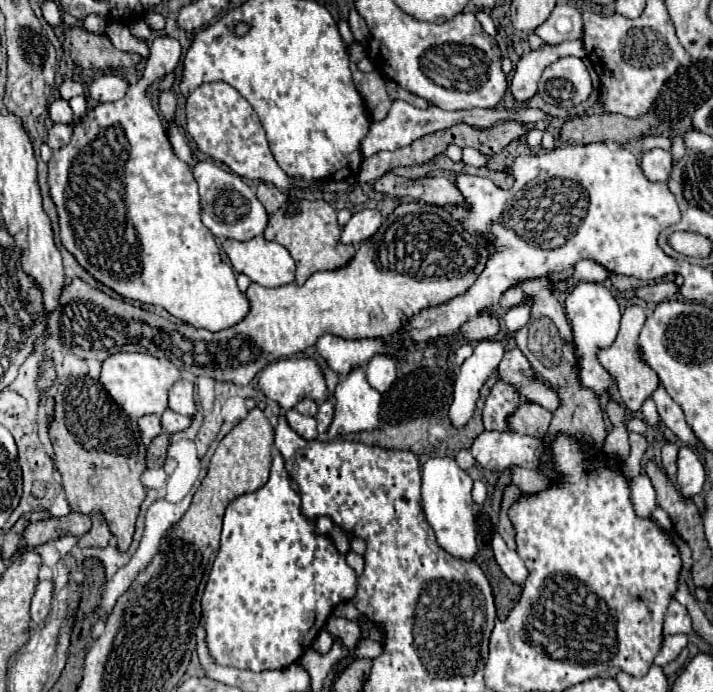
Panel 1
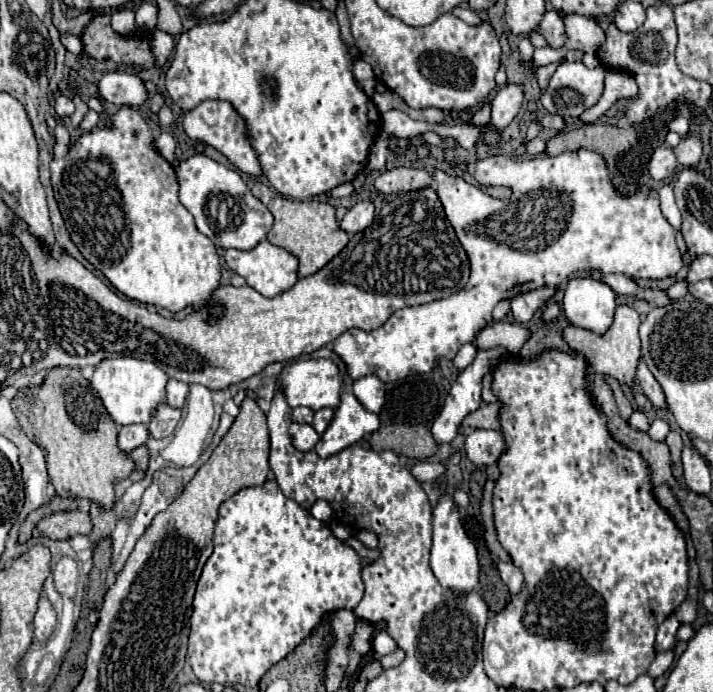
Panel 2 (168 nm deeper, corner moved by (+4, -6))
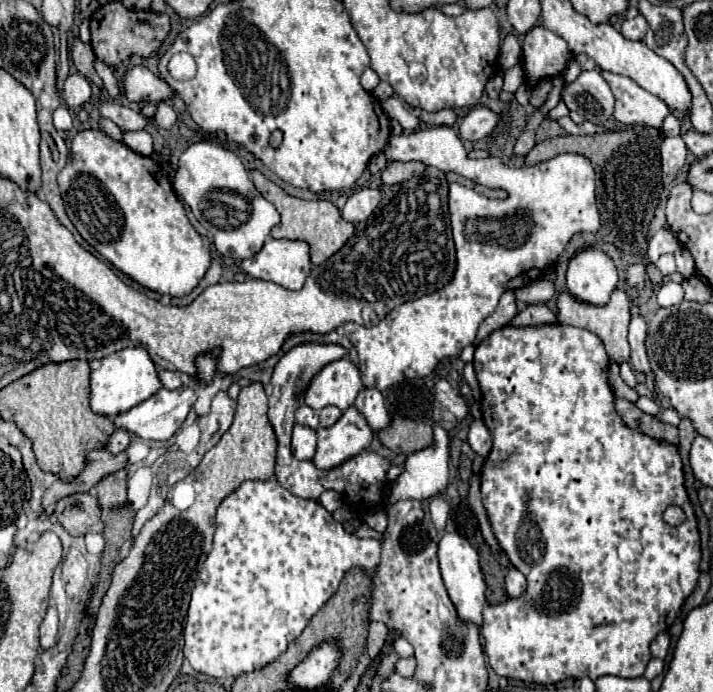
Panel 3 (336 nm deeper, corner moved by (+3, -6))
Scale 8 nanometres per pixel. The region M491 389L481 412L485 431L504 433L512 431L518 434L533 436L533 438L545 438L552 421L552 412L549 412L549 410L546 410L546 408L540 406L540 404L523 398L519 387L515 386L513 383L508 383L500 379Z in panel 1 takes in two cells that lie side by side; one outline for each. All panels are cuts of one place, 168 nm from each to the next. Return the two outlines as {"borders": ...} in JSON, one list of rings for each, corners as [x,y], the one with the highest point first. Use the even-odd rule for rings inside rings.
{"borders":[[[[502,379],[491,389],[481,412],[484,429],[507,433],[511,431],[511,417],[515,415],[520,405],[529,401],[523,398],[519,387]]],[[[532,401],[520,405],[511,417],[511,431],[543,439],[552,421],[553,413]]]]}

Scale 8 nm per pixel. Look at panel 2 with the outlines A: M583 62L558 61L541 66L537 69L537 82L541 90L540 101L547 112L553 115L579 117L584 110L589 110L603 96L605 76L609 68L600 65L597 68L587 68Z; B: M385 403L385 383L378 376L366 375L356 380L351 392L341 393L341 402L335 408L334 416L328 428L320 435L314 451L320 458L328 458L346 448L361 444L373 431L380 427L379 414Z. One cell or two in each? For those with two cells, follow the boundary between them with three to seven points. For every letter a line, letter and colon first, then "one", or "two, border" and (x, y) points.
A: two, border (561, 62), (549, 79), (547, 88), (541, 93)
B: two, border (350, 392), (366, 409), (378, 415)

